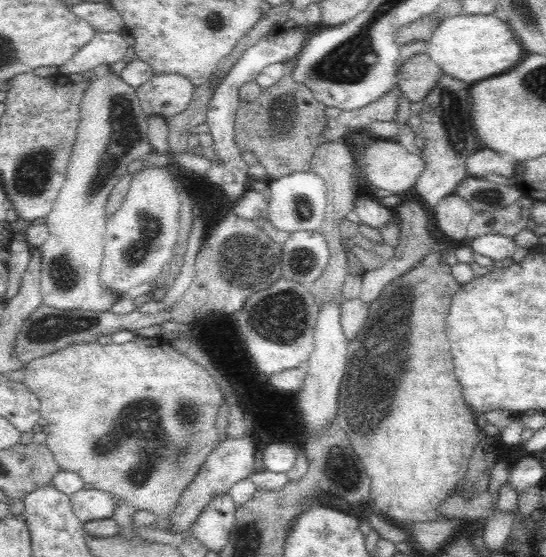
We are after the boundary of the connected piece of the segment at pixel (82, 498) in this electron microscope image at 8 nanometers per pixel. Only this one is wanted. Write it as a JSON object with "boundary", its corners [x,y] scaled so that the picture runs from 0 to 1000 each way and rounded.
{"boundary":[[[158,874],[136,883],[126,896],[139,930],[152,941],[168,934],[207,928],[209,916],[223,905],[212,889],[176,880],[172,874]]]}

